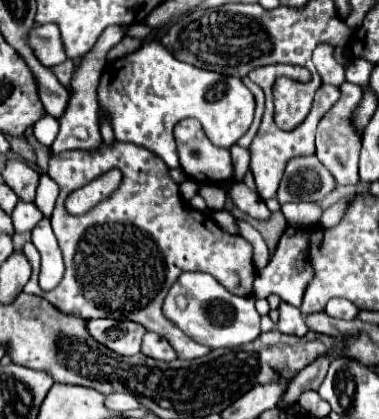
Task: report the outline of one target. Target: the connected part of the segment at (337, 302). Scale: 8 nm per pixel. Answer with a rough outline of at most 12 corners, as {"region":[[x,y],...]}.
{"region":[[345,298],[327,302],[325,312],[331,318],[353,320],[359,308]]}

